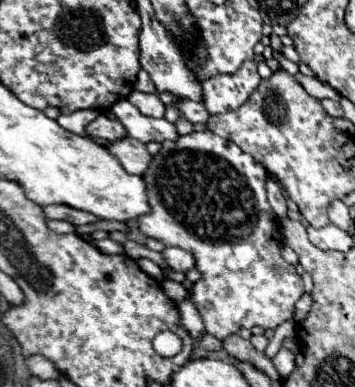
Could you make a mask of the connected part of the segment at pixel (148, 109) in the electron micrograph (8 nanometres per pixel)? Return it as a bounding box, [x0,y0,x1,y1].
[129,91,165,117]

